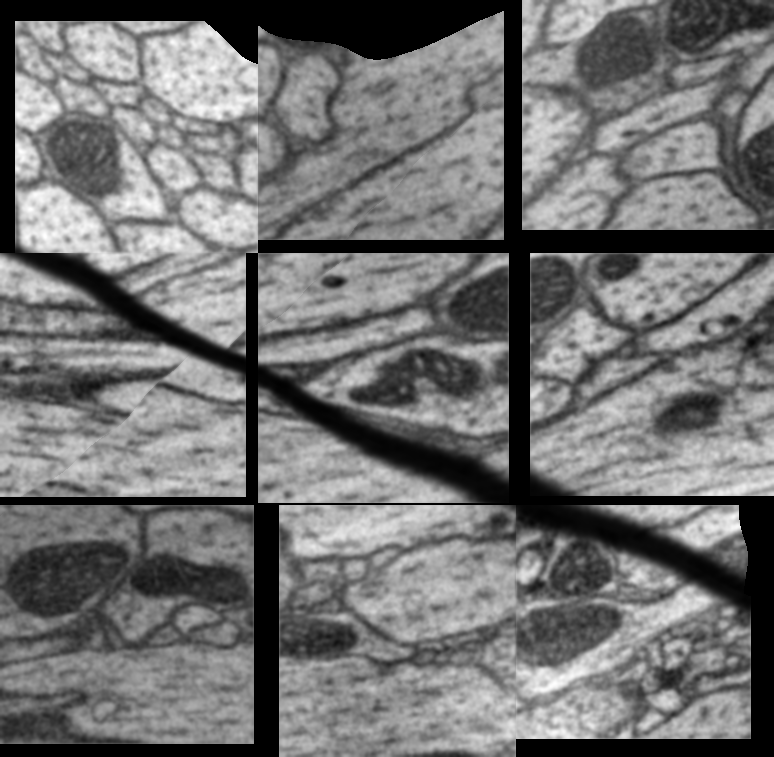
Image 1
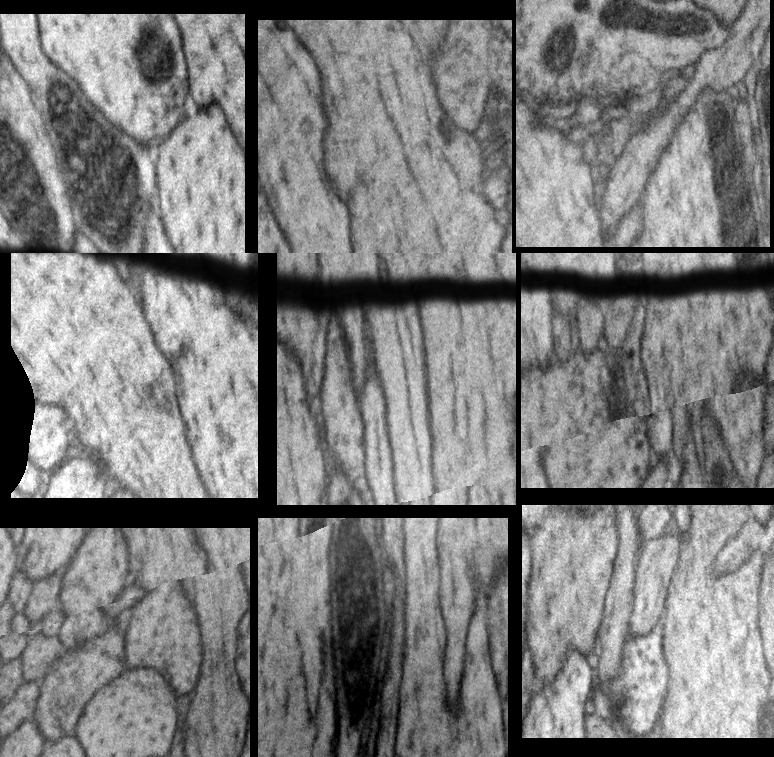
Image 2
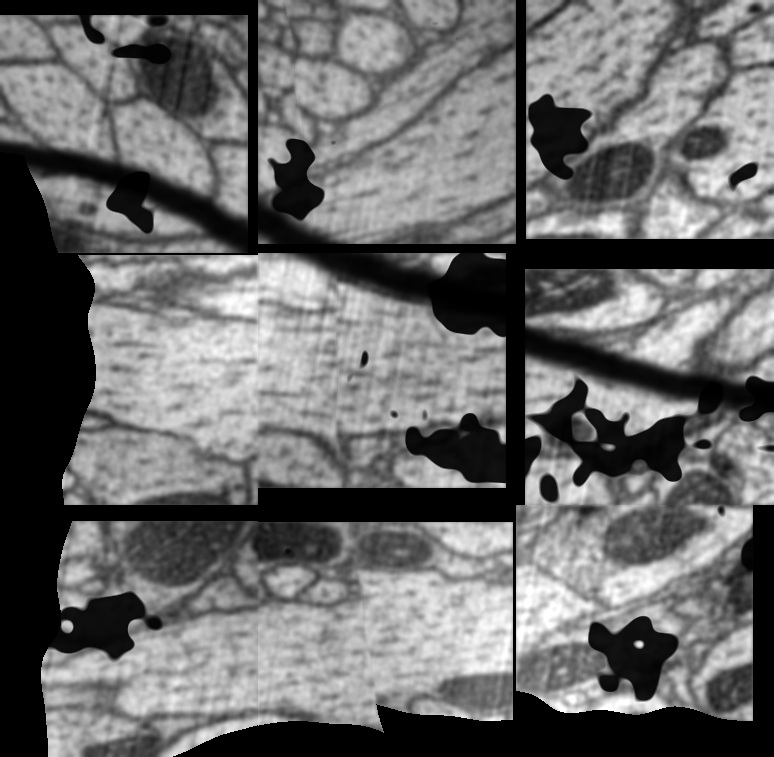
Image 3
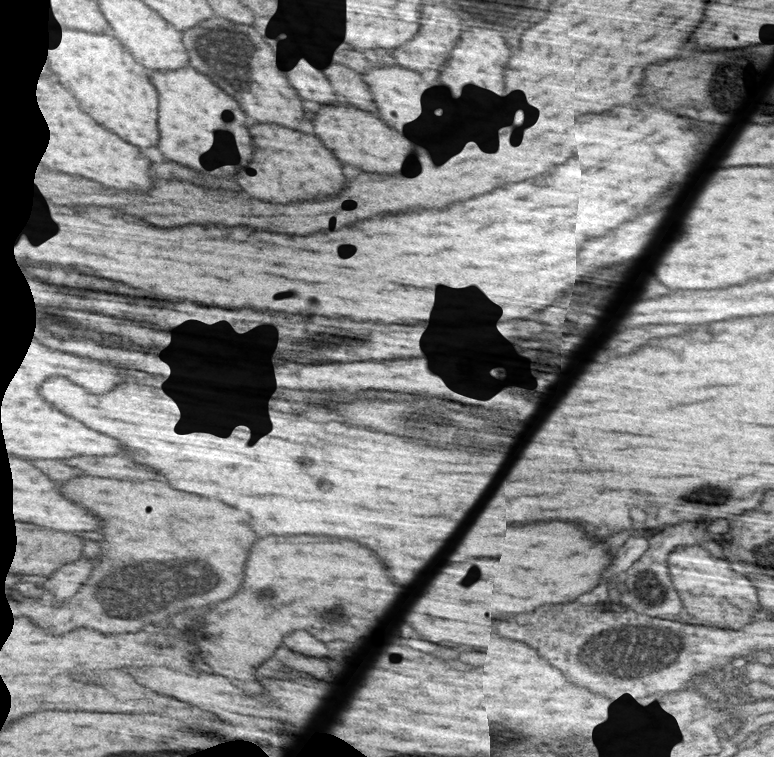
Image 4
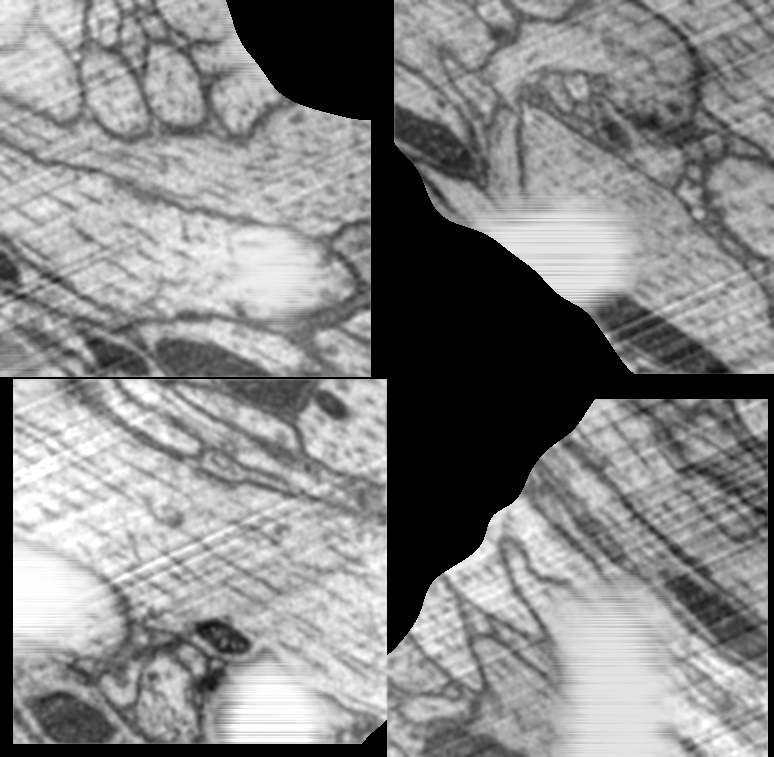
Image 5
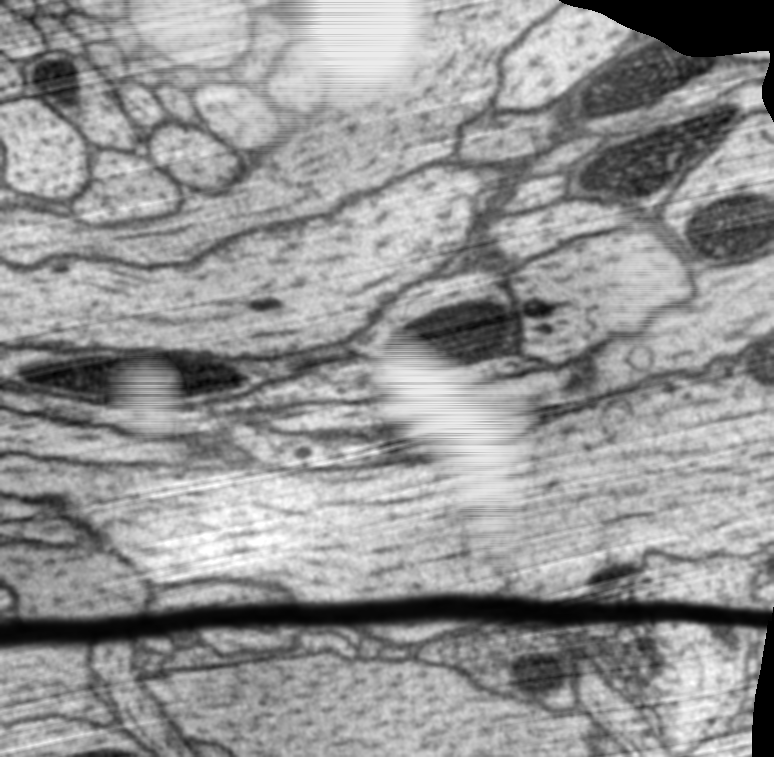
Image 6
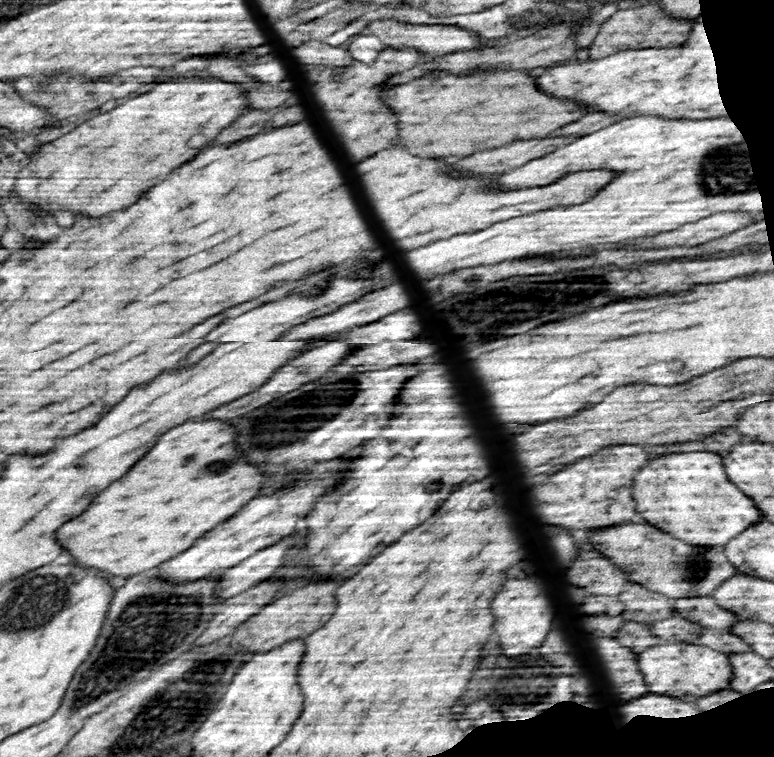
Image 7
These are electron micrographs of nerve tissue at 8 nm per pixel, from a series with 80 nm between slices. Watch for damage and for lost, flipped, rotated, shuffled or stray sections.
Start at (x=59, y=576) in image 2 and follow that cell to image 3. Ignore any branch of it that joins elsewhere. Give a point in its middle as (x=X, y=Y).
(x=313, y=38)

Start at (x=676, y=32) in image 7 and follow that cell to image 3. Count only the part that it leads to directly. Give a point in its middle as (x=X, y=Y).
(x=77, y=532)

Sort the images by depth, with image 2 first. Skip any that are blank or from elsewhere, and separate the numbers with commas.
2, 7, 6, 5, 4, 1, 3

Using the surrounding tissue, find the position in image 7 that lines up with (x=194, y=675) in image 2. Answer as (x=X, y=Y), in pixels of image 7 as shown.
(x=639, y=453)

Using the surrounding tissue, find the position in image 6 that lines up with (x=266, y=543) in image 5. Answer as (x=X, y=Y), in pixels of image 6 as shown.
(x=585, y=469)

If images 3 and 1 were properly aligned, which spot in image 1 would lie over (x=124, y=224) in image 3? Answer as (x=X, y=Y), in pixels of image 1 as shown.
(x=12, y=285)

